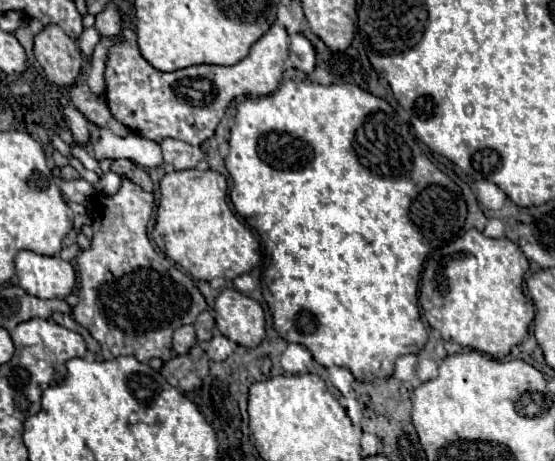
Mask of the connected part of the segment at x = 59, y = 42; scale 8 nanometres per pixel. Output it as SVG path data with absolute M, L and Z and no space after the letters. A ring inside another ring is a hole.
M48 24L36 34L34 56L44 68L46 76L60 86L74 84L76 76L80 74L82 52L58 24Z

